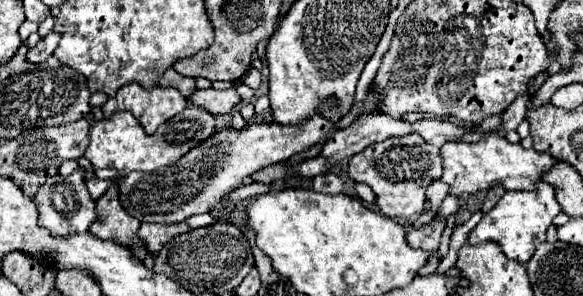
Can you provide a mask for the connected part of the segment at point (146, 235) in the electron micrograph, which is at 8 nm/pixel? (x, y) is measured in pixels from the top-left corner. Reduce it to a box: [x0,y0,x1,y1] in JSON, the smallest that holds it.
[137,222,191,254]

